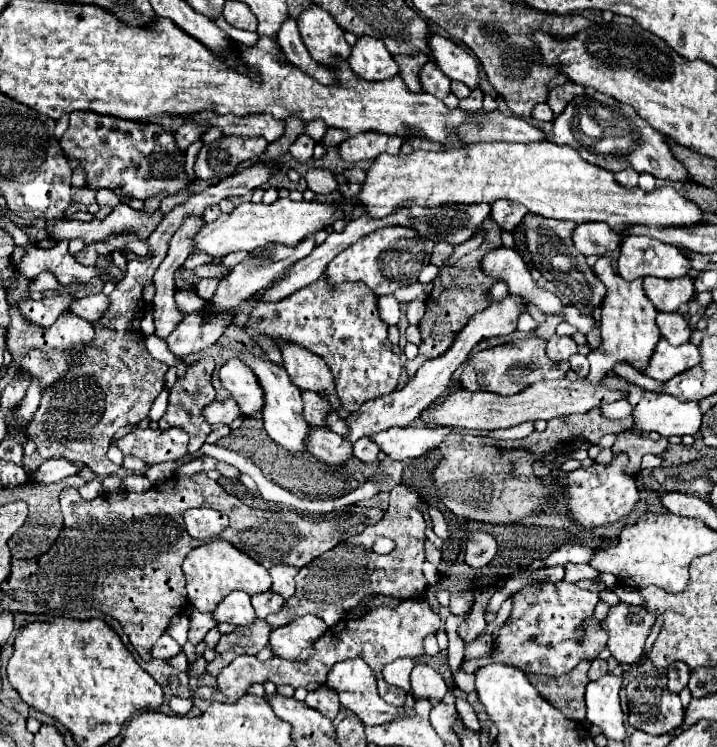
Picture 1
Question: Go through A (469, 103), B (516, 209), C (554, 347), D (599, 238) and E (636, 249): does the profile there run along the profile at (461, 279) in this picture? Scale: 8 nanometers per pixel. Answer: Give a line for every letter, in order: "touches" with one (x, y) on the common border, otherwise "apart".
A: apart
B: touches (496, 222)
C: apart
D: apart
E: apart

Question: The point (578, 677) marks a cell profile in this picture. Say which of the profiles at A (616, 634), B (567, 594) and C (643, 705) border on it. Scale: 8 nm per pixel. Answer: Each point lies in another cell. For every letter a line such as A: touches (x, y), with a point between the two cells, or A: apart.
A: apart
B: touches (562, 674)
C: apart

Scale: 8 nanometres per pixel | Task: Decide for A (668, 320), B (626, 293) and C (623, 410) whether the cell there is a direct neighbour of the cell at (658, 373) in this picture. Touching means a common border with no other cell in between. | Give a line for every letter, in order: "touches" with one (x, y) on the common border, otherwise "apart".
A: touches (673, 344)
B: touches (652, 355)
C: apart

